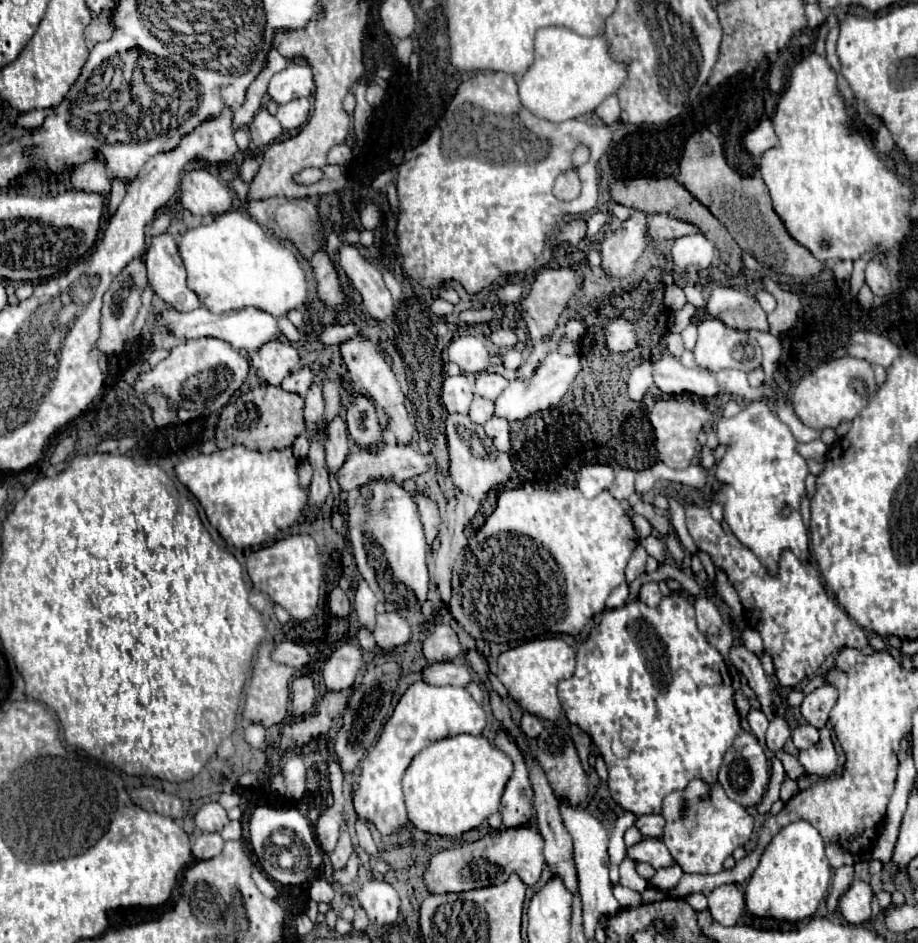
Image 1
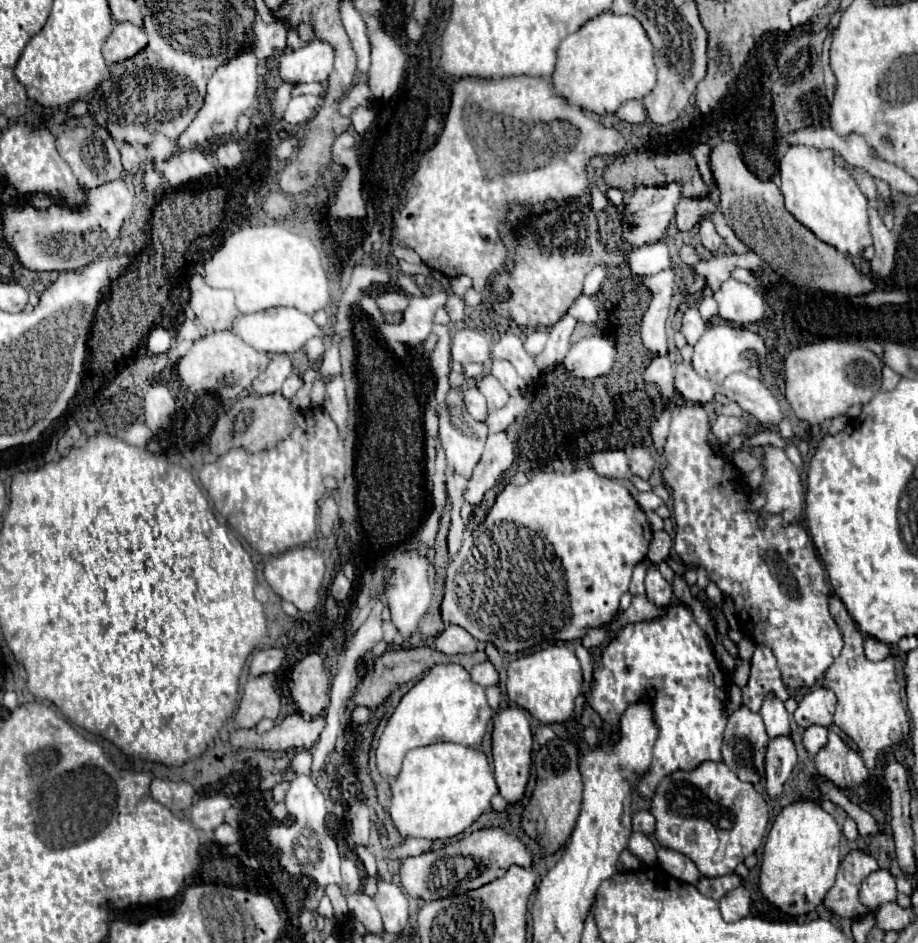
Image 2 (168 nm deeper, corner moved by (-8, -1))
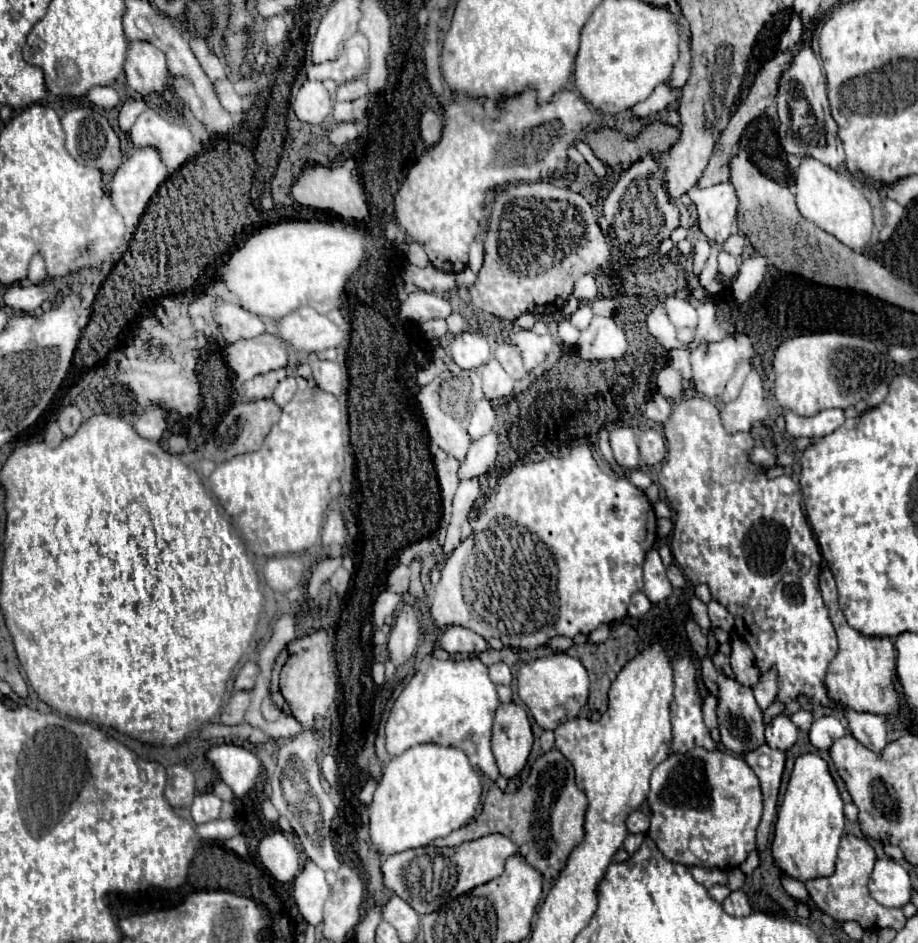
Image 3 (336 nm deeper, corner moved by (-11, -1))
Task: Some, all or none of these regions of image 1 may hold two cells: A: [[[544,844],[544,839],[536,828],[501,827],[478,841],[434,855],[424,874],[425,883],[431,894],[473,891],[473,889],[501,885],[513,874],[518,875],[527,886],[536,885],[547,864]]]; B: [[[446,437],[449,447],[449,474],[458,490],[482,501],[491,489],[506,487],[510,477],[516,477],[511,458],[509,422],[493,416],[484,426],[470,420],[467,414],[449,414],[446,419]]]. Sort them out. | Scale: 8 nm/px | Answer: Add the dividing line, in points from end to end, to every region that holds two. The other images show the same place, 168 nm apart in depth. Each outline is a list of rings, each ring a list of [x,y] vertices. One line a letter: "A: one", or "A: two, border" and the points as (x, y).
A: one
B: two, border (484, 426), (484, 432), (491, 439), (492, 443), (500, 451), (507, 451), (509, 453)

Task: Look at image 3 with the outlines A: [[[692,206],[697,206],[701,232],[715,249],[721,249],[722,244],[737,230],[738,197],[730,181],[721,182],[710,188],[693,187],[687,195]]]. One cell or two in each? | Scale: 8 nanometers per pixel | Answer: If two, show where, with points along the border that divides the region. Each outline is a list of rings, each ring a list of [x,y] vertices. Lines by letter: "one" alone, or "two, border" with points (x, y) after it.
A: one

